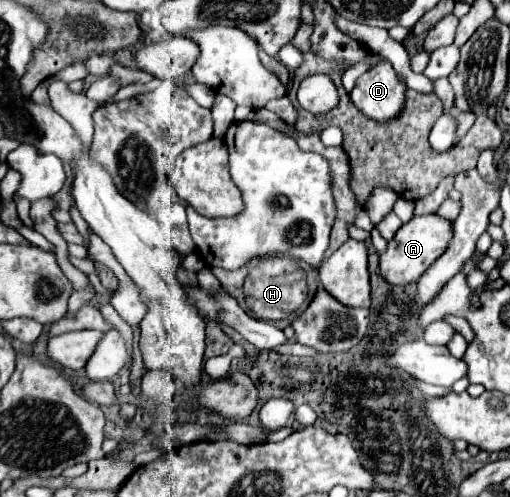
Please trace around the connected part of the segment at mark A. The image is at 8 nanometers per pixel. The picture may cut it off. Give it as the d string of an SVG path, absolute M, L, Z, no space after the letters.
M426 214L426 216L414 216L410 222L406 222L396 236L388 242L386 252L380 254L380 272L390 284L410 284L444 254L448 248L448 242L452 240L452 222L438 216L438 214Z

